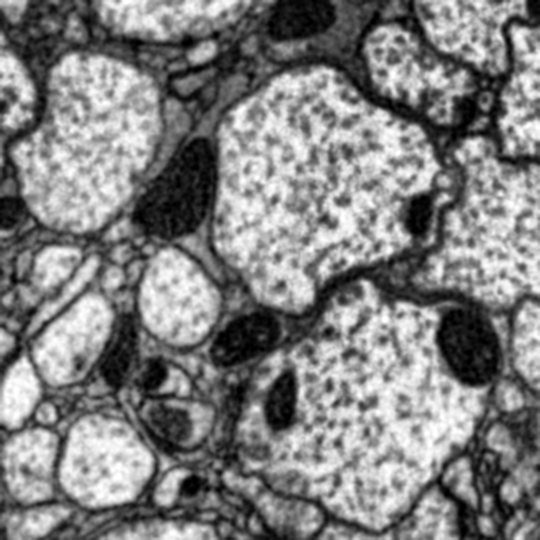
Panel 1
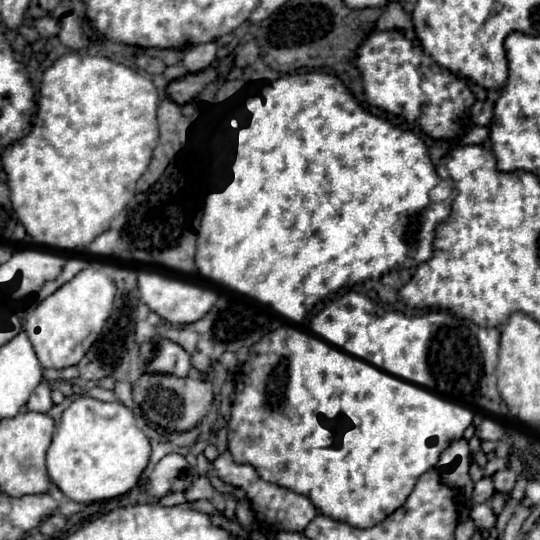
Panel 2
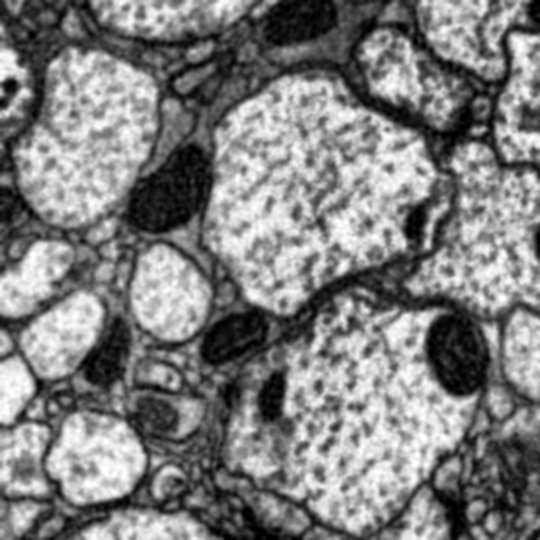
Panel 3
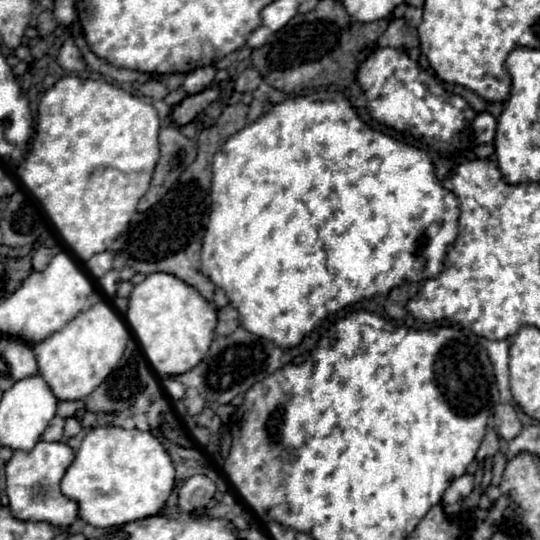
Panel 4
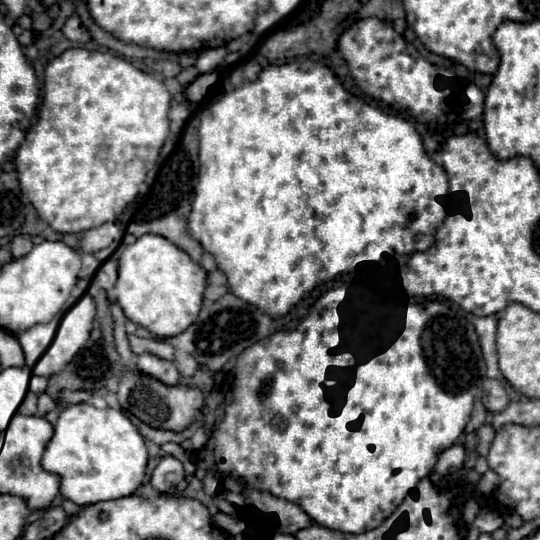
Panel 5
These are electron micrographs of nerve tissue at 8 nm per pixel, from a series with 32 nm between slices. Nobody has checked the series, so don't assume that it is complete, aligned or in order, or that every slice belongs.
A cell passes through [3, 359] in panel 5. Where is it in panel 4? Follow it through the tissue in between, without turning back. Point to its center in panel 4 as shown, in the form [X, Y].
[8, 362]

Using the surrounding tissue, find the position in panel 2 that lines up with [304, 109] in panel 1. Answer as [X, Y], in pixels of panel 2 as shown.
[300, 119]

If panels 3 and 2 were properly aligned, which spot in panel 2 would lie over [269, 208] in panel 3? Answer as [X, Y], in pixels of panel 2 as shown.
[264, 221]

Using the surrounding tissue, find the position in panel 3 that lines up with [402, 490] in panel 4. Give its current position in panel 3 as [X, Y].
[393, 466]

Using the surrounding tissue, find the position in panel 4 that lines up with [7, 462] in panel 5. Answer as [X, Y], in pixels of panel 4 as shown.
[28, 488]

